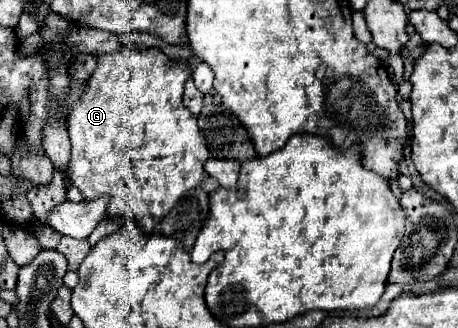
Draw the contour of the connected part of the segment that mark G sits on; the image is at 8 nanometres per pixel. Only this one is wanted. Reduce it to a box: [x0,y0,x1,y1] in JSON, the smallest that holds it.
[68,44,210,226]

